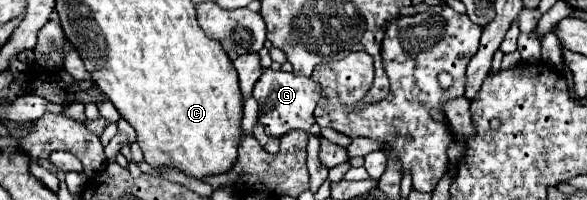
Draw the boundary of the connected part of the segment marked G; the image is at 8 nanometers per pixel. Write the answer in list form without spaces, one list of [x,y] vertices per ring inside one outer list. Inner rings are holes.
[[[263,68],[263,74],[253,88],[253,98],[259,102],[259,108],[261,108],[259,122],[263,124],[265,132],[269,136],[277,136],[277,138],[287,134],[289,130],[305,130],[307,132],[315,122],[313,110],[315,110],[315,104],[319,98],[319,90],[321,88],[311,78],[297,76],[293,72]]]

